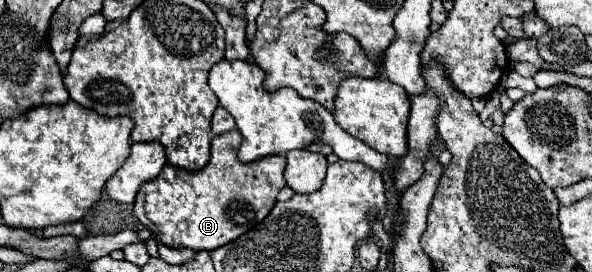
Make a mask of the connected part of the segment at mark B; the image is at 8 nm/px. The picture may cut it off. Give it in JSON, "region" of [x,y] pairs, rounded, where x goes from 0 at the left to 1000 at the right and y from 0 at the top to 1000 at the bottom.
{"region":[[[389,482],[358,511],[358,577],[338,629],[307,629],[280,607],[274,636],[247,665],[226,746],[233,813],[257,849],[264,886],[304,915],[361,923],[436,827],[463,761],[470,702],[483,680],[483,570],[456,570],[426,599],[405,599],[399,555],[405,489]]]}

